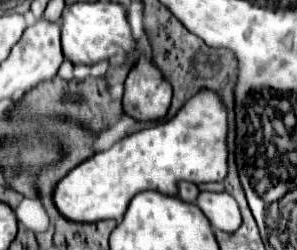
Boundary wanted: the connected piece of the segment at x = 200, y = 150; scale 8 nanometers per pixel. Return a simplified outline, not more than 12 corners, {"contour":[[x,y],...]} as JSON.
{"contour":[[200,90],[70,170],[68,220],[122,220],[144,190],[228,174],[228,114]]}

